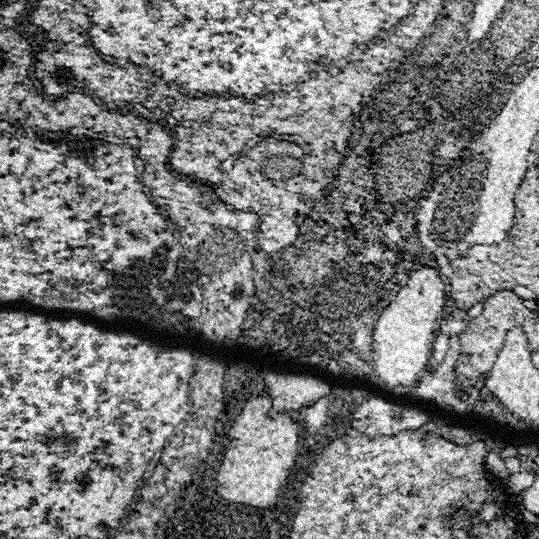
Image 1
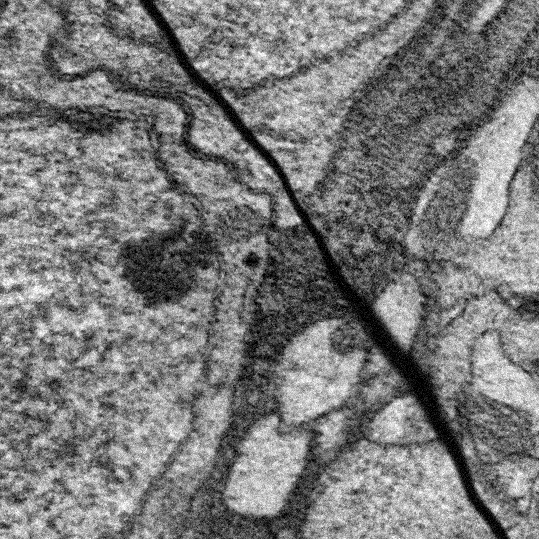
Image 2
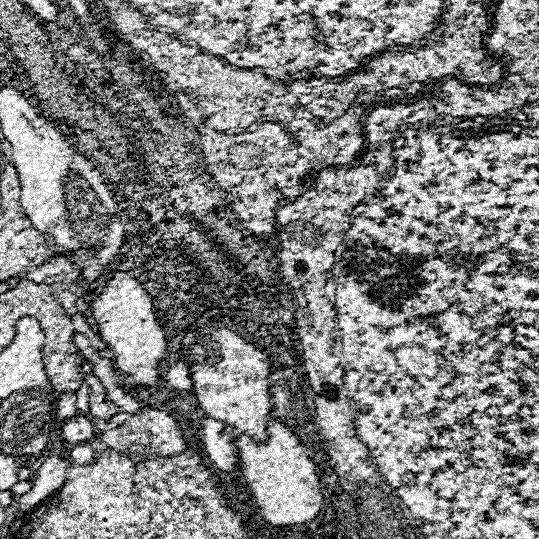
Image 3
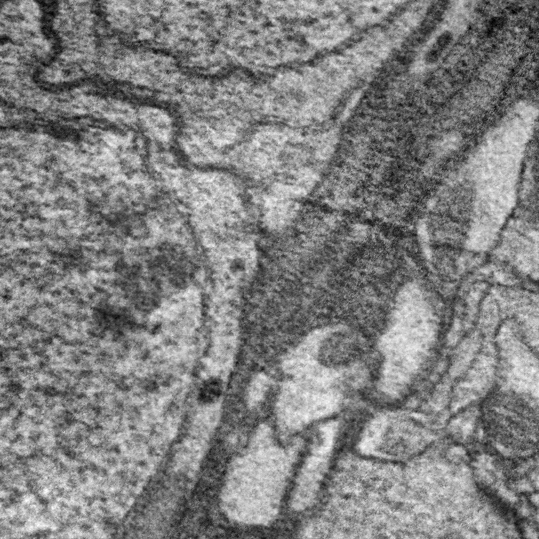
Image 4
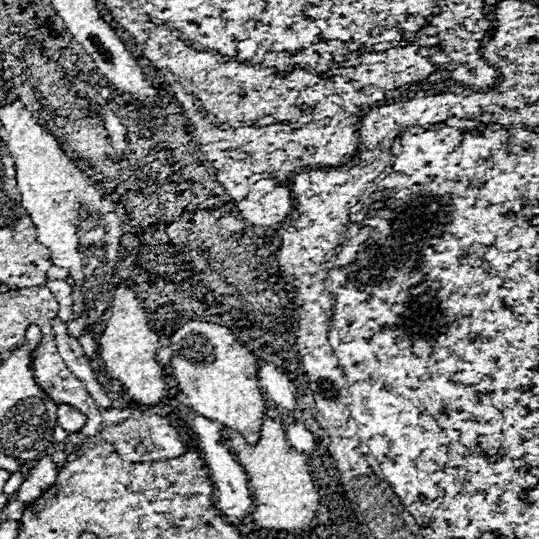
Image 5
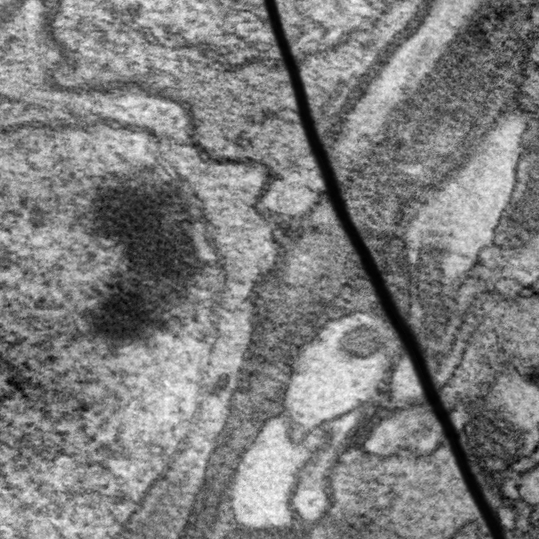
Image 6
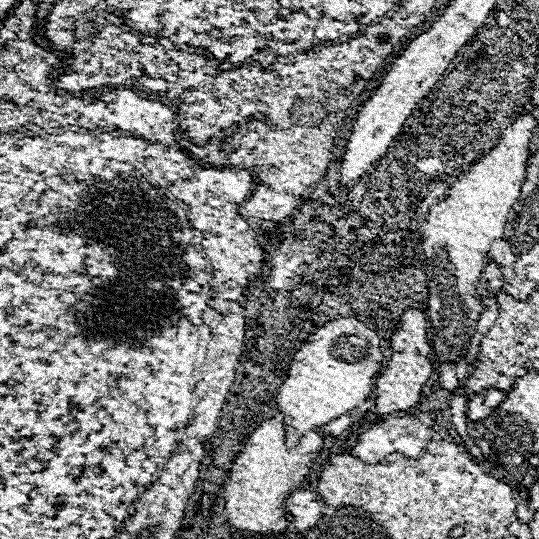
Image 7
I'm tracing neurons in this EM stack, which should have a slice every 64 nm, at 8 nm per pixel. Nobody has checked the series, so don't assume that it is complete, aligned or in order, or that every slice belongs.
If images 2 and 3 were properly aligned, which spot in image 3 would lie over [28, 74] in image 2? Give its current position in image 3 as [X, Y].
[524, 83]

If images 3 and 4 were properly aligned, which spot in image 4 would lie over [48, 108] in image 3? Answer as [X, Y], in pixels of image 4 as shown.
[490, 108]

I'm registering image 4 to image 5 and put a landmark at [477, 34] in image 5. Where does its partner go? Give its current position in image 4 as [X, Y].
[61, 34]

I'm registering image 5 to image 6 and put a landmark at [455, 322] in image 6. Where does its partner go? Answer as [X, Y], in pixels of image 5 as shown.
[66, 315]

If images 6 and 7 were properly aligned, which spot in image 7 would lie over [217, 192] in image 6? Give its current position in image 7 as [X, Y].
[202, 198]

